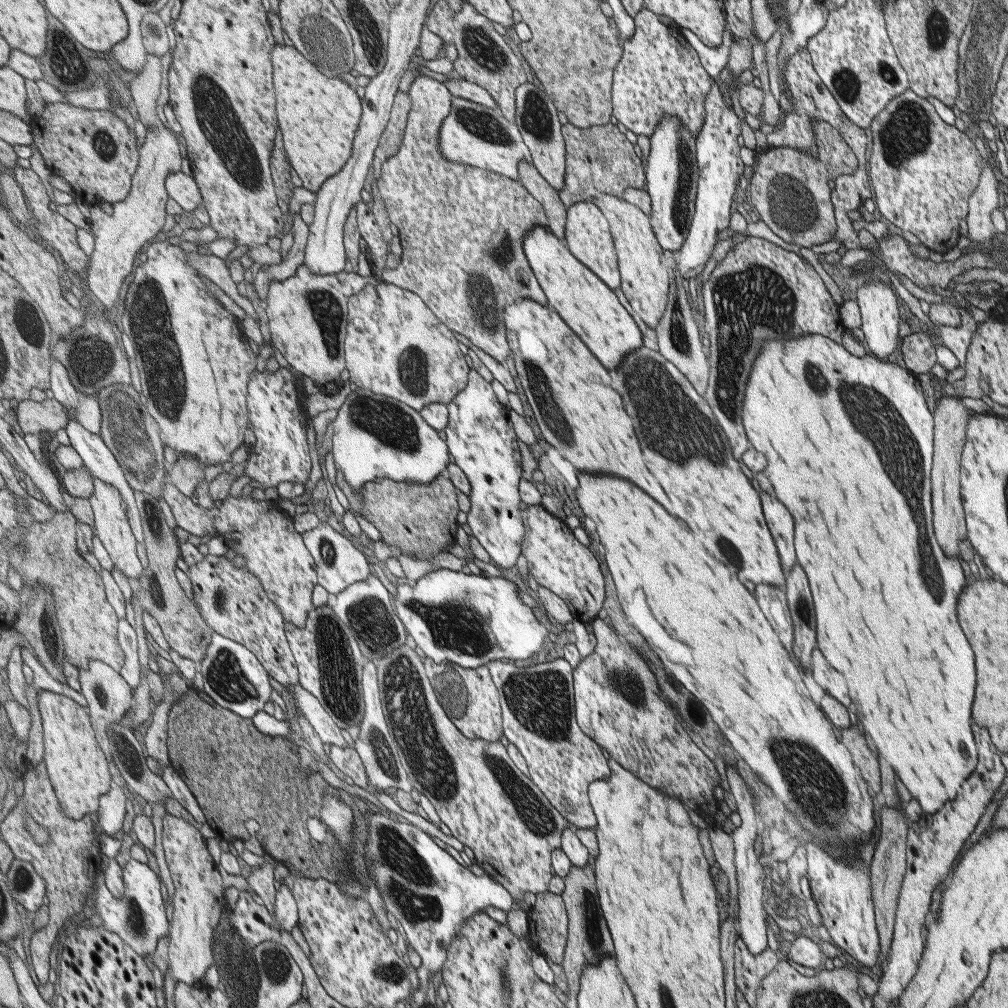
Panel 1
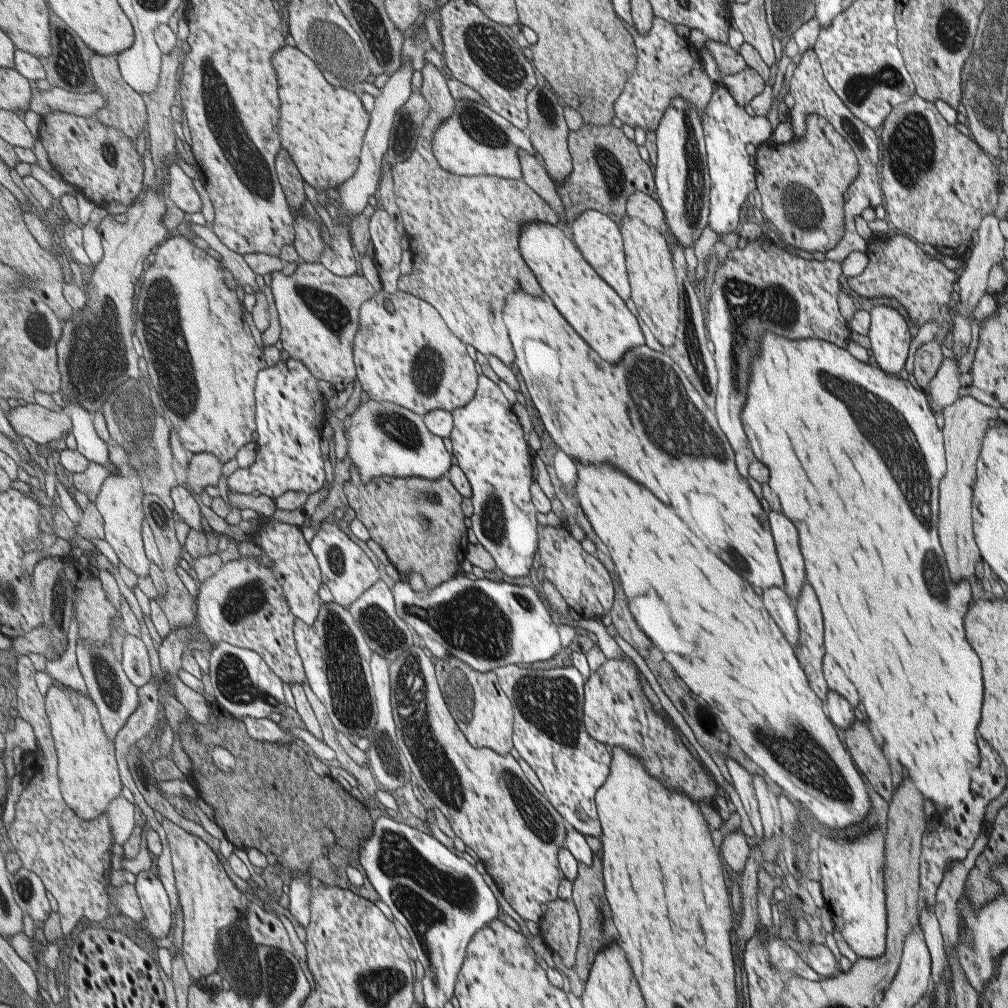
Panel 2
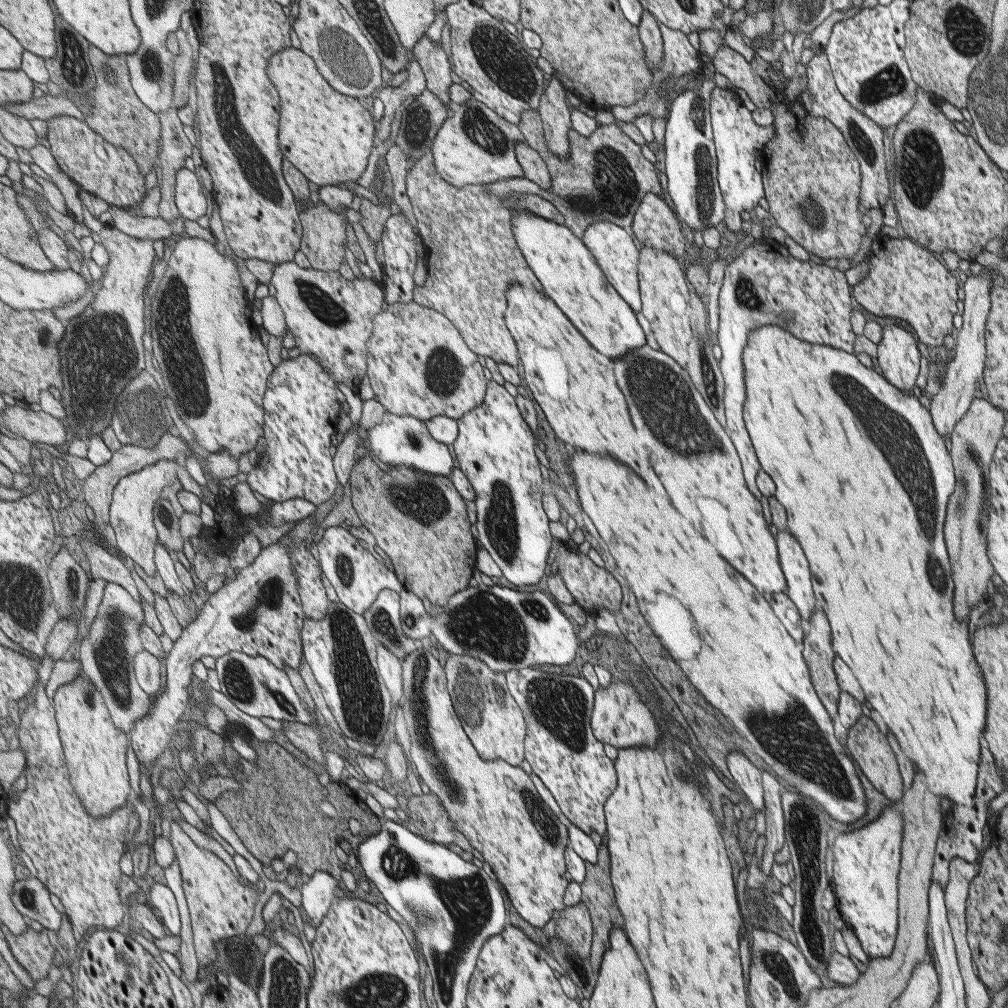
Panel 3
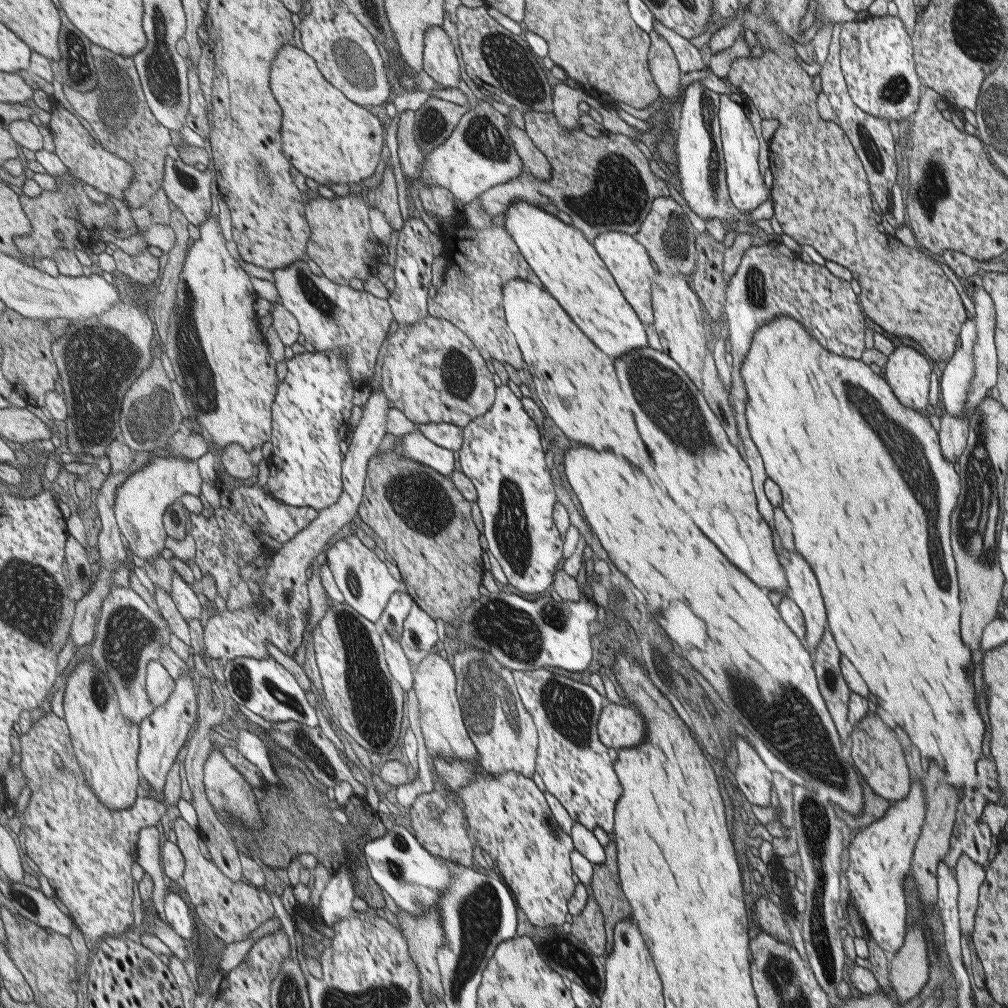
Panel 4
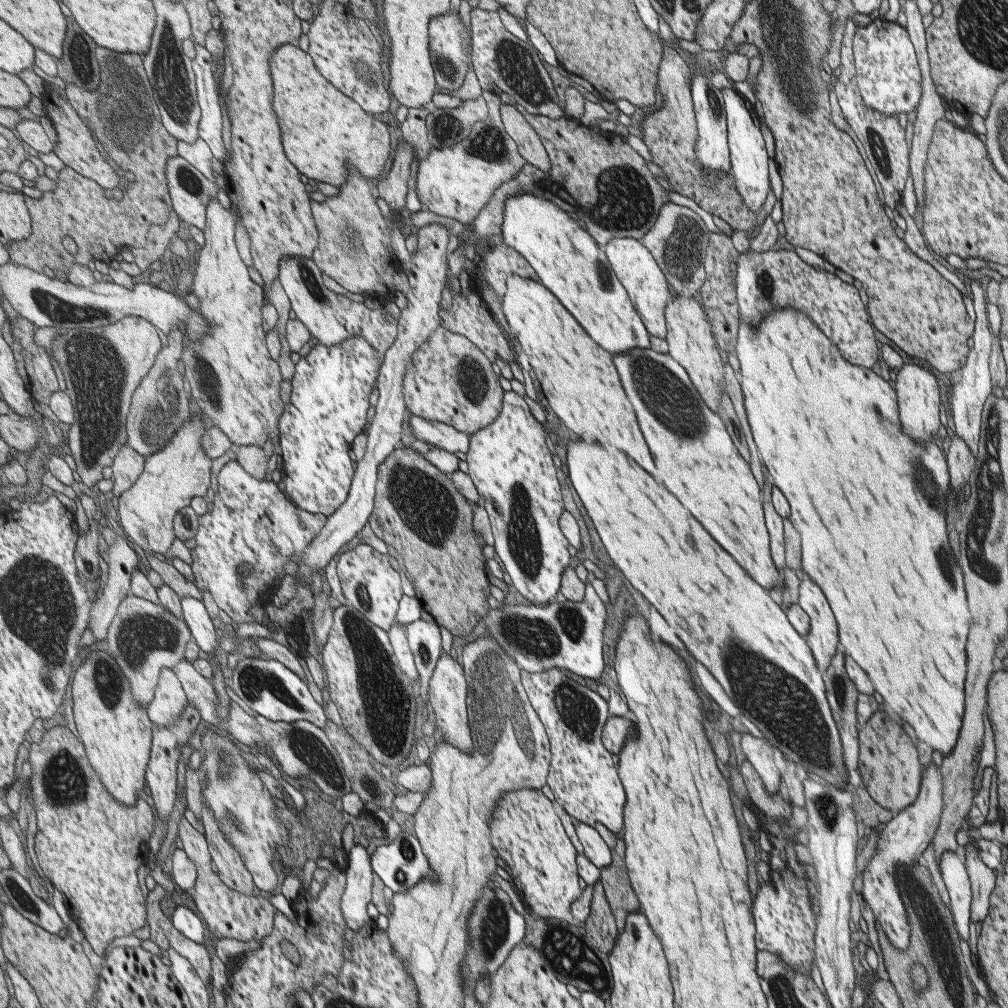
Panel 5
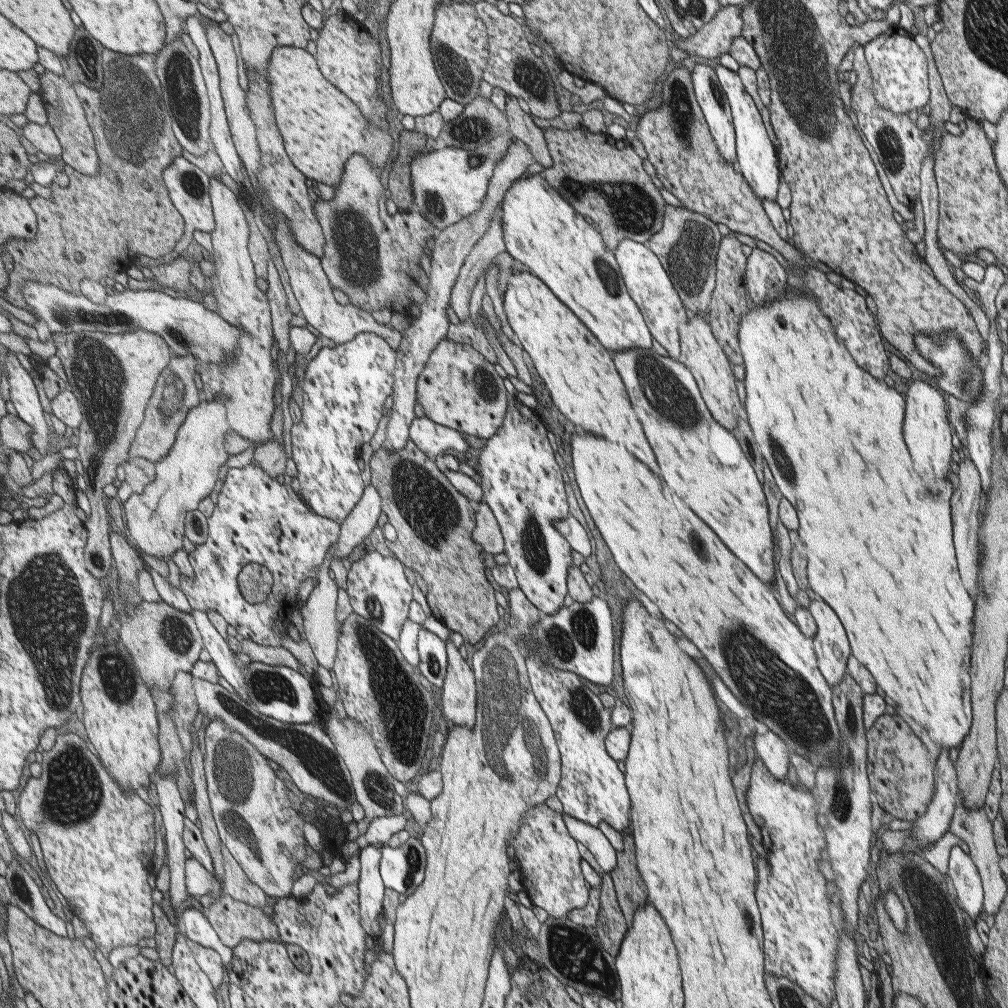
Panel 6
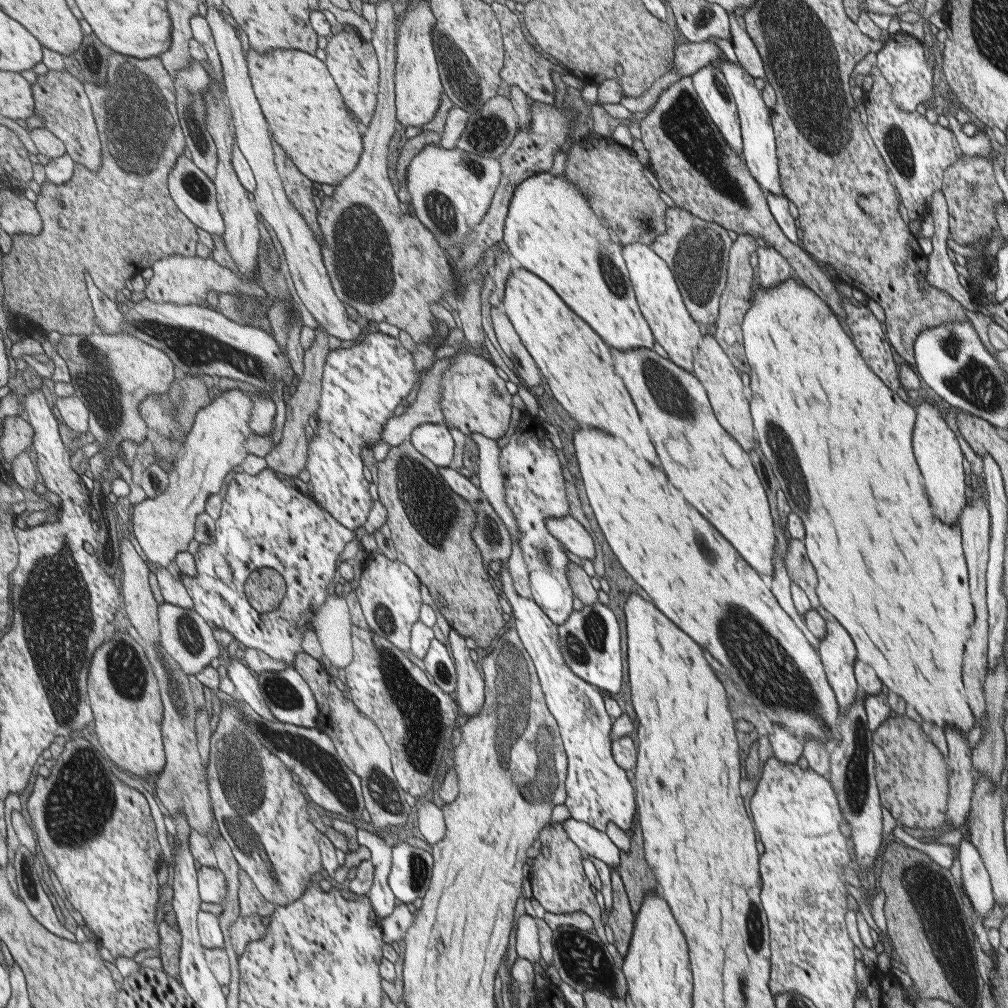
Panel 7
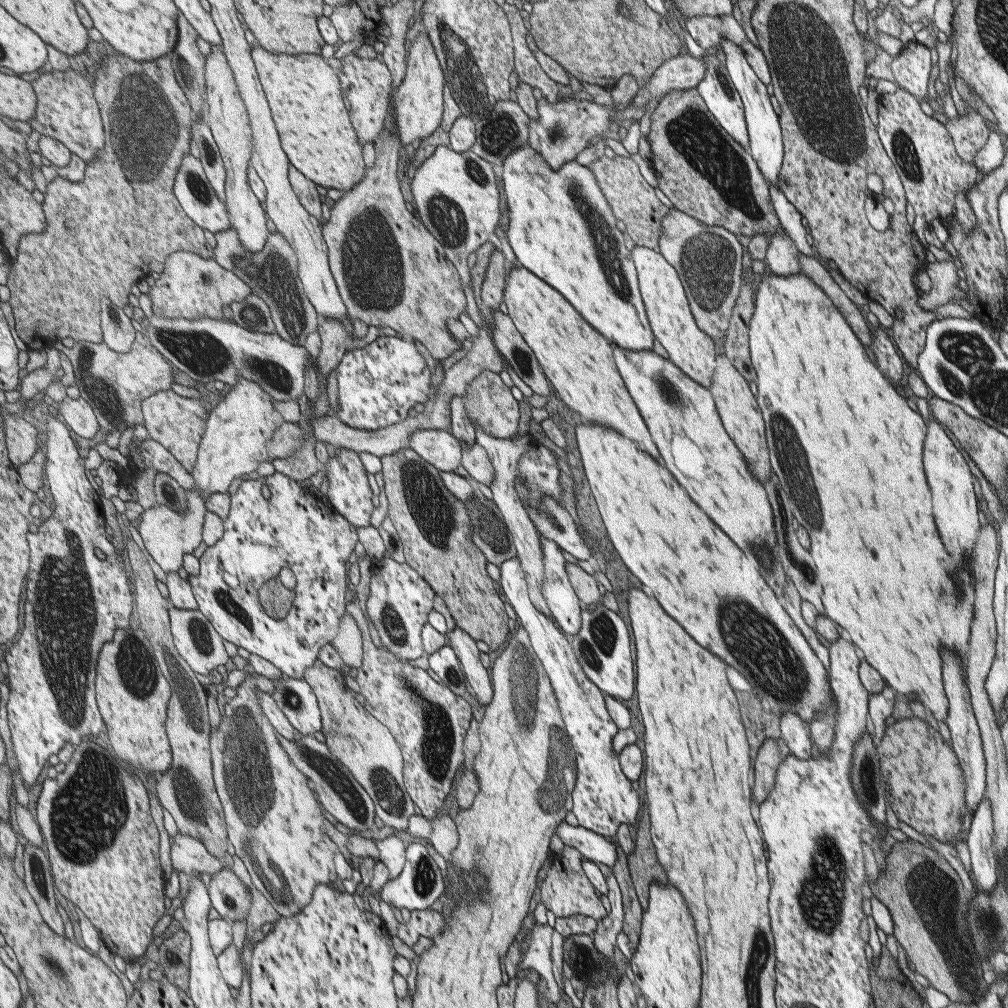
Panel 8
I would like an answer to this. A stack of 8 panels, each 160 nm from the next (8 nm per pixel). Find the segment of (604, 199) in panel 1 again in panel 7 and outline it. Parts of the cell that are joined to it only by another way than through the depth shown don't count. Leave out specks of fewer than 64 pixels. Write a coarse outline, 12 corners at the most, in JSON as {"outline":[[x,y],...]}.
{"outline":[[711,336],[693,352],[705,387],[719,424],[753,450],[740,374]]}

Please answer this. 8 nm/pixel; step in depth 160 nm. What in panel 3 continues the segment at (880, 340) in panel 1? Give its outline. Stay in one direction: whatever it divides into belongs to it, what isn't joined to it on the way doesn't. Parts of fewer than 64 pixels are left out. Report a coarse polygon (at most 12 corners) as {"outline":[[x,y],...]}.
{"outline":[[881,327],[877,366],[887,383],[912,393],[919,374],[915,338]]}

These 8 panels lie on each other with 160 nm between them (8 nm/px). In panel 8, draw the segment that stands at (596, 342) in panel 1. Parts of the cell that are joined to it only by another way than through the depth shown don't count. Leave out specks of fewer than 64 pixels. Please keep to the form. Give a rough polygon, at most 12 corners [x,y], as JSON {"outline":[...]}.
{"outline":[[503,164],[517,256],[625,350],[637,267],[591,167]]}

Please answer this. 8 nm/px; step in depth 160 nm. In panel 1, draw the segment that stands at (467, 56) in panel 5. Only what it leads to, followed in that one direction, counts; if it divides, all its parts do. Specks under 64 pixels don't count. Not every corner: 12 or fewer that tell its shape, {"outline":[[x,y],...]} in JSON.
{"outline":[[421,75],[377,182],[389,278],[505,363],[507,308],[549,306],[520,180],[451,162],[455,97]]}

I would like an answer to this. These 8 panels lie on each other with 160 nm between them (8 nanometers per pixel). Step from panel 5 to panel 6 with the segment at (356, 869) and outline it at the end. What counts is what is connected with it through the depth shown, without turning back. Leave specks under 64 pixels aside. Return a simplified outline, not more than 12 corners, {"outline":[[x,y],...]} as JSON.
{"outline":[[382,847],[360,851],[361,924],[381,935],[385,881]]}

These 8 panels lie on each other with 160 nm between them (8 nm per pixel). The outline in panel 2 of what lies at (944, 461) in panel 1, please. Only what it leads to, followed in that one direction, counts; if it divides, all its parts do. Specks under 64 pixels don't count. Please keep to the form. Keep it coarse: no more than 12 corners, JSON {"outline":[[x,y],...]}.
{"outline":[[996,409],[942,410],[939,542],[951,582],[977,574],[971,486]]}

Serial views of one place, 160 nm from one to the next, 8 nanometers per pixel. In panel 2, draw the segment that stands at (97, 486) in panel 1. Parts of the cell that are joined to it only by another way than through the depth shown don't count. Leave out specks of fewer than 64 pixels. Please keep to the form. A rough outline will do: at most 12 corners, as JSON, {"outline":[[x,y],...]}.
{"outline":[[112,474],[97,508],[105,540],[136,576],[149,576],[143,484]]}

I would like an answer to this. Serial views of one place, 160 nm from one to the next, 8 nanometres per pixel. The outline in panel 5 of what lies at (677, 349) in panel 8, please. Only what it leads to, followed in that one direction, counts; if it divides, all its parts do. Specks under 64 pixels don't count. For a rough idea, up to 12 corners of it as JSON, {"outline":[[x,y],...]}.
{"outline":[[634,238],[601,246],[651,336],[680,294]]}

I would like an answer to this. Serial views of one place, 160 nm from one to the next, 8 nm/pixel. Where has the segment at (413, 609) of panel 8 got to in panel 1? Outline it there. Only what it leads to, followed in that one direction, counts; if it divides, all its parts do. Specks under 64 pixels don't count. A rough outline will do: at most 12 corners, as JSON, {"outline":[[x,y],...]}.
{"outline":[[325,522],[303,536],[318,584],[341,594],[373,574],[353,542]]}

